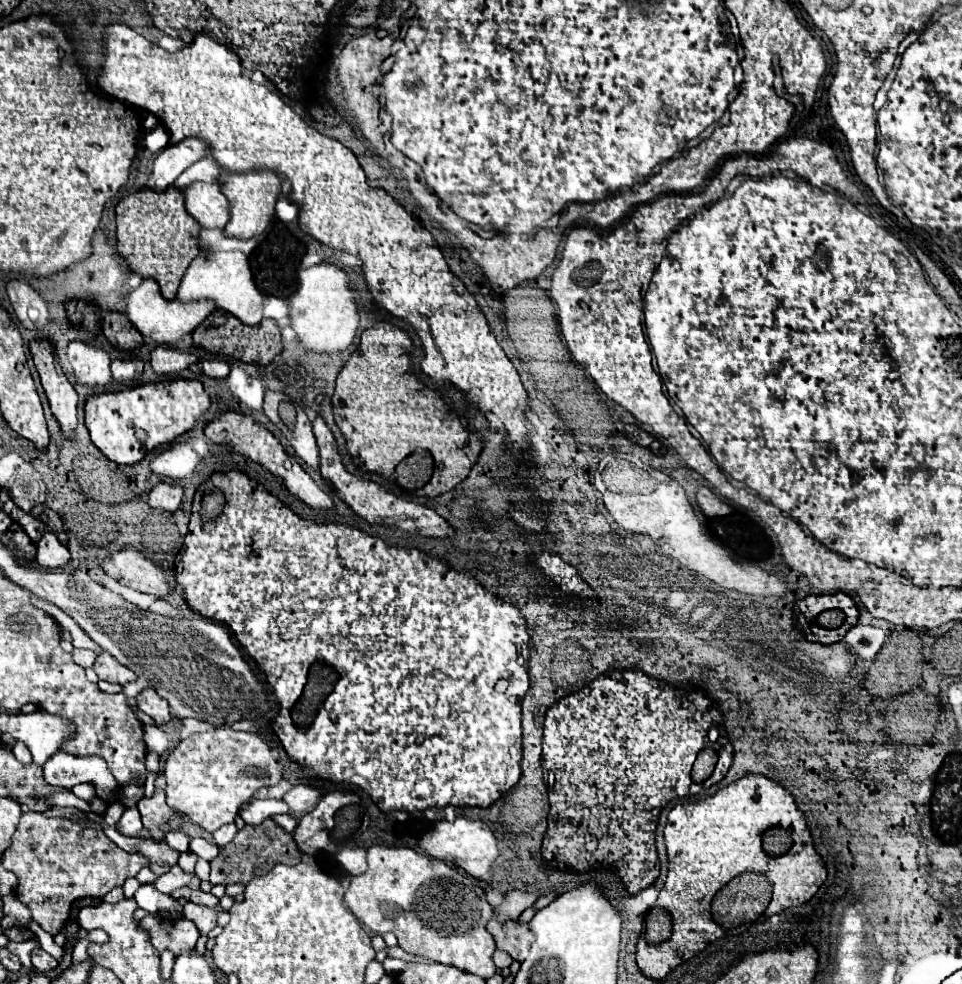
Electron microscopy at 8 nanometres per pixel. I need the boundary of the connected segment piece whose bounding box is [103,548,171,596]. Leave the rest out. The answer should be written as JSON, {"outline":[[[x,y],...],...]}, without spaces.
{"outline":[[[125,548],[103,564],[105,572],[115,578],[119,584],[129,586],[137,592],[153,594],[153,596],[165,596],[169,594],[169,584],[165,582],[163,570],[155,566],[151,560],[143,558],[137,550]]]}

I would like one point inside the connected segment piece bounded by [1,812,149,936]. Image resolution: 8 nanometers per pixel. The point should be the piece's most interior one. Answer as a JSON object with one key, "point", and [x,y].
{"point":[57,861]}

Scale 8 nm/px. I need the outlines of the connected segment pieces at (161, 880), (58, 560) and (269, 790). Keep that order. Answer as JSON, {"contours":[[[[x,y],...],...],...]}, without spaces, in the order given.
{"contours":[[[[173,866],[167,874],[161,874],[155,882],[153,882],[153,886],[159,890],[159,892],[165,892],[165,894],[171,894],[173,890],[177,890],[177,888],[181,888],[181,886],[187,886],[189,882],[191,882],[191,874],[187,874],[187,872],[183,872],[179,866]]],[[[47,532],[39,542],[37,542],[37,564],[55,570],[61,568],[69,562],[69,550],[63,546],[53,532]]],[[[281,780],[281,782],[275,784],[275,786],[267,786],[267,788],[257,790],[255,798],[281,798],[289,788],[291,788],[291,784],[285,782],[285,780]]]]}

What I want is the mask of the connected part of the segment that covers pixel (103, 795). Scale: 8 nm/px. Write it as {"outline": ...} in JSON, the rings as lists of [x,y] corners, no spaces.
{"outline":[[[57,752],[43,766],[43,778],[49,786],[63,788],[91,783],[97,797],[105,801],[117,798],[117,782],[101,758],[79,758],[73,754]]]}

